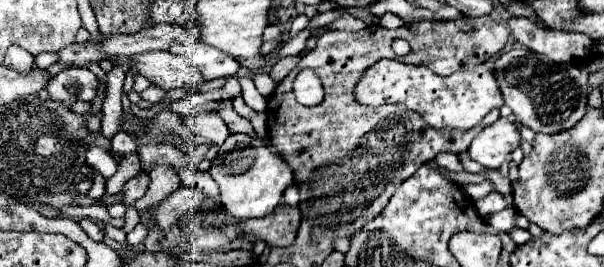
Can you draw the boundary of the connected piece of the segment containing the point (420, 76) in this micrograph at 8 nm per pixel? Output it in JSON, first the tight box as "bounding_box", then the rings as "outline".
{"bounding_box":[356,60,504,130],"outline":[[[378,60],[360,76],[360,84],[356,84],[356,100],[366,106],[382,106],[388,102],[400,102],[410,110],[418,112],[430,128],[444,130],[444,128],[462,128],[468,130],[494,108],[504,104],[498,84],[492,74],[492,64],[482,64],[474,70],[456,72],[450,76],[438,76],[426,66],[416,64],[402,64],[396,60]]]}

